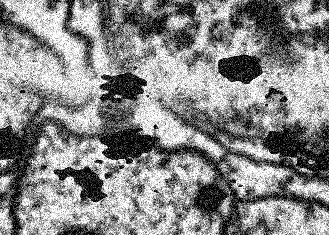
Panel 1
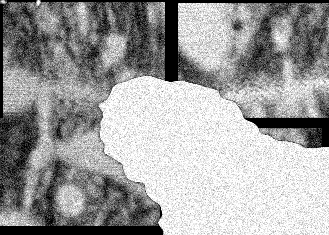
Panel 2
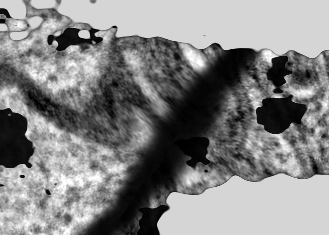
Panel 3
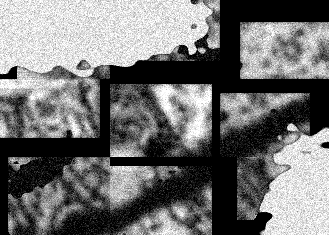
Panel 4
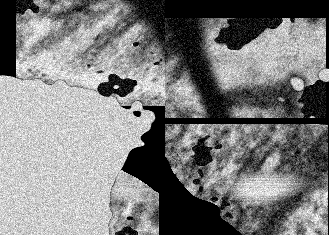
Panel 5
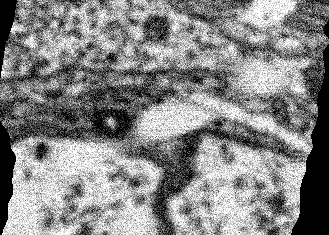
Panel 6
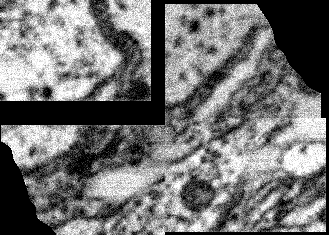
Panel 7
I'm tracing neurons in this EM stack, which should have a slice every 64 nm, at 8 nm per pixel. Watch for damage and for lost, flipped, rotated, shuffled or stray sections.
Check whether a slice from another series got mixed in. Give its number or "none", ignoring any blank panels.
1

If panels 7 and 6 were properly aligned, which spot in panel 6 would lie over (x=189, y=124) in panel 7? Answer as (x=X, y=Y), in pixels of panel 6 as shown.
(x=183, y=96)

